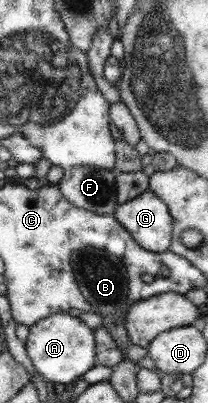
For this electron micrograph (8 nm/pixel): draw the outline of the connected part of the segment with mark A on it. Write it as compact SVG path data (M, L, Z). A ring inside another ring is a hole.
M66 312L43 317L34 325L30 325L28 337L23 345L32 367L45 382L70 386L74 383L74 379L78 379L82 373L86 373L94 365L92 331Z

